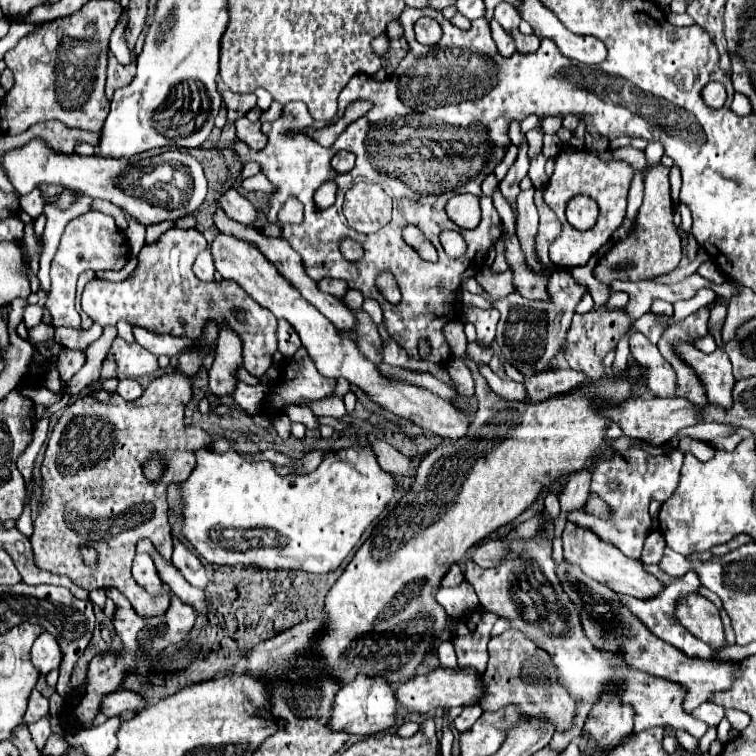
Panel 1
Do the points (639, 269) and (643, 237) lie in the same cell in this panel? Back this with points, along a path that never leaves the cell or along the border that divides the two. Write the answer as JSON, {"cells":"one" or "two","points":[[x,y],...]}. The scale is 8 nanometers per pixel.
{"cells":"one","points":[[642,253]]}

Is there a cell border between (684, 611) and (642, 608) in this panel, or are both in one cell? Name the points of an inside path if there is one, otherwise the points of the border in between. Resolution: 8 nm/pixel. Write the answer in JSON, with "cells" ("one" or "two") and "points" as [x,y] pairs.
{"cells":"two","points":[[699,592],[689,593],[688,597],[681,597],[677,601],[675,605],[675,619],[686,630],[689,630],[705,643],[708,643]]}

